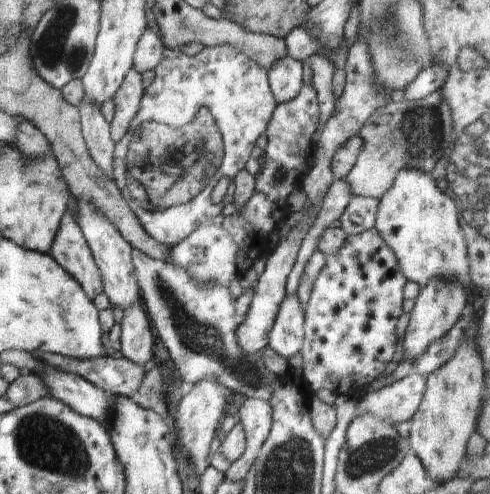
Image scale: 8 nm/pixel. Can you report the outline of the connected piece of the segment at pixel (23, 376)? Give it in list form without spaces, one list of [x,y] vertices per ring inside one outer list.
[[[24,370],[10,383],[8,391],[2,398],[7,399],[14,407],[22,407],[50,394],[49,387],[40,375]]]

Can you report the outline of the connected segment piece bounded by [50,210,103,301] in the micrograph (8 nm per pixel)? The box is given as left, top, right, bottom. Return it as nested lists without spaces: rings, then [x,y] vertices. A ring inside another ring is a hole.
[[[68,210],[61,219],[50,256],[80,284],[90,300],[94,301],[103,292],[102,276],[90,246]]]

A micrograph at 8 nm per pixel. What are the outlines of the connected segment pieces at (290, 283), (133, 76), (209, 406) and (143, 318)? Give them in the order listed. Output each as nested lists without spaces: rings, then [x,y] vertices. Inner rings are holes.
[[[344,179],[334,180],[334,183],[327,191],[323,202],[319,208],[318,215],[315,217],[313,226],[308,230],[302,247],[297,255],[294,267],[291,269],[287,279],[287,295],[296,295],[300,280],[304,275],[306,264],[310,261],[312,254],[315,254],[319,248],[319,241],[322,234],[333,224],[340,220],[342,214],[346,211],[351,200],[351,191]]]
[[[132,68],[124,78],[117,94],[112,98],[116,103],[116,114],[110,122],[111,138],[116,143],[122,141],[136,114],[140,111],[140,102],[144,97],[143,79],[140,72]]]
[[[203,379],[195,383],[192,390],[178,402],[176,426],[180,429],[180,446],[182,446],[183,455],[190,456],[189,468],[196,471],[199,477],[209,467],[207,460],[209,451],[217,437],[218,424],[221,424],[226,416],[226,407],[233,394],[234,392],[219,384],[215,379]]]
[[[142,301],[136,302],[124,311],[122,336],[120,336],[121,356],[132,362],[145,365],[154,357],[154,336]]]

